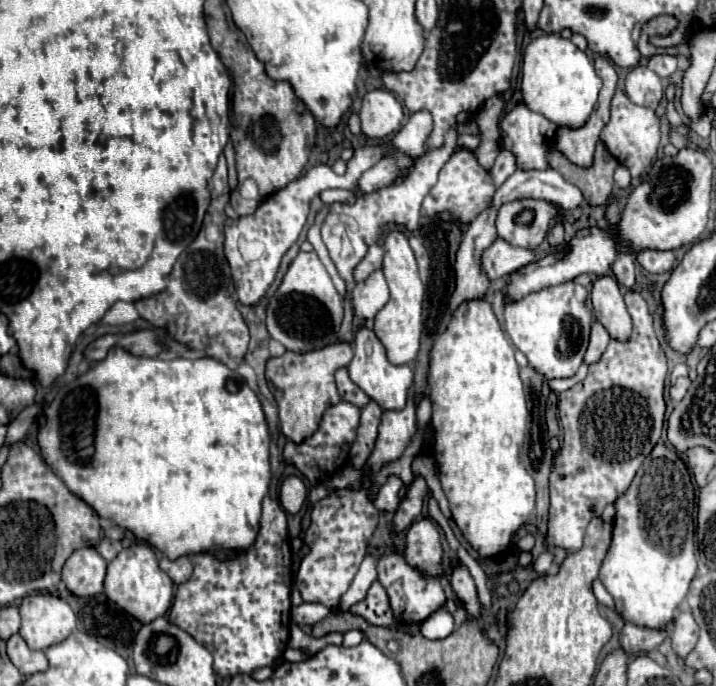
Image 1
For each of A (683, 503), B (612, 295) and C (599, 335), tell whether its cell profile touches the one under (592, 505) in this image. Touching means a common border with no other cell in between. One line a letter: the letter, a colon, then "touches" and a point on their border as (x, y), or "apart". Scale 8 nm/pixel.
A: touches (636, 472)
B: touches (629, 316)
C: touches (601, 353)

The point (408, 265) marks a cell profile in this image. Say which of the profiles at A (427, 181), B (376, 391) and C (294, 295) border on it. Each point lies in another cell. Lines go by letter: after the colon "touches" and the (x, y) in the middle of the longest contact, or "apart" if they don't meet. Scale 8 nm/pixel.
A: touches (401, 228)
B: touches (386, 350)
C: apart

